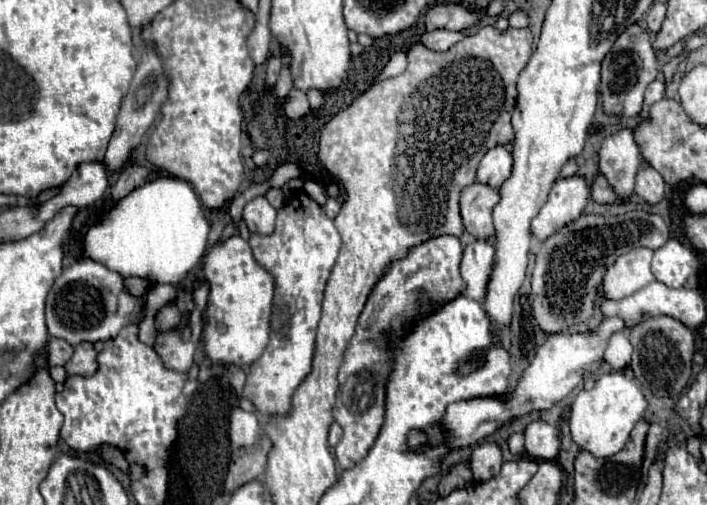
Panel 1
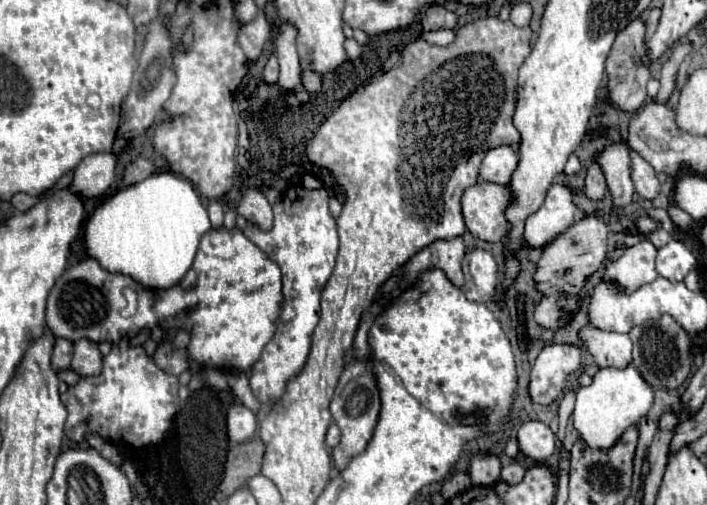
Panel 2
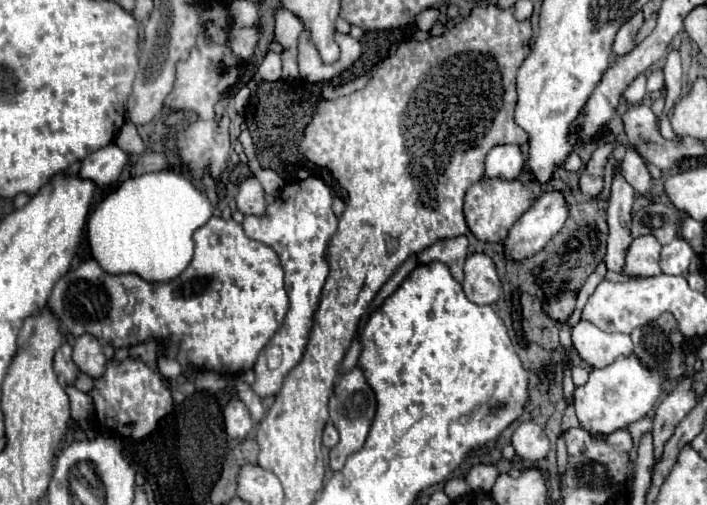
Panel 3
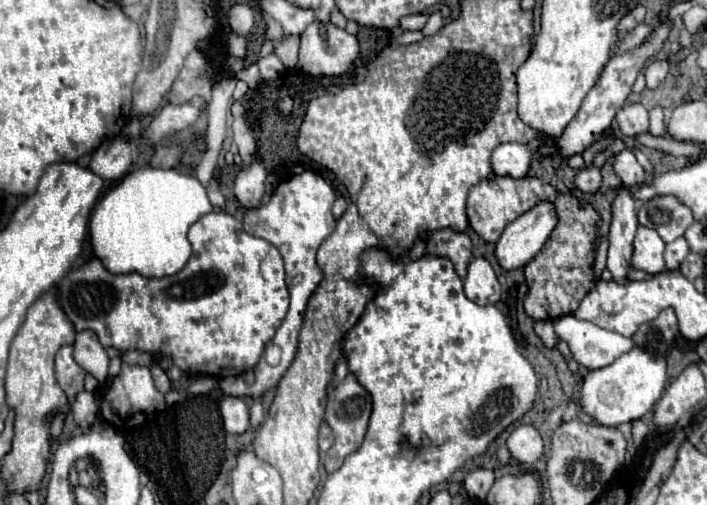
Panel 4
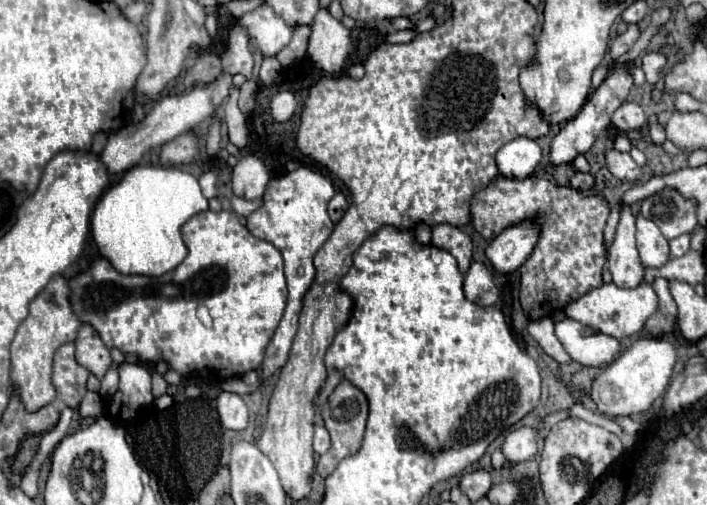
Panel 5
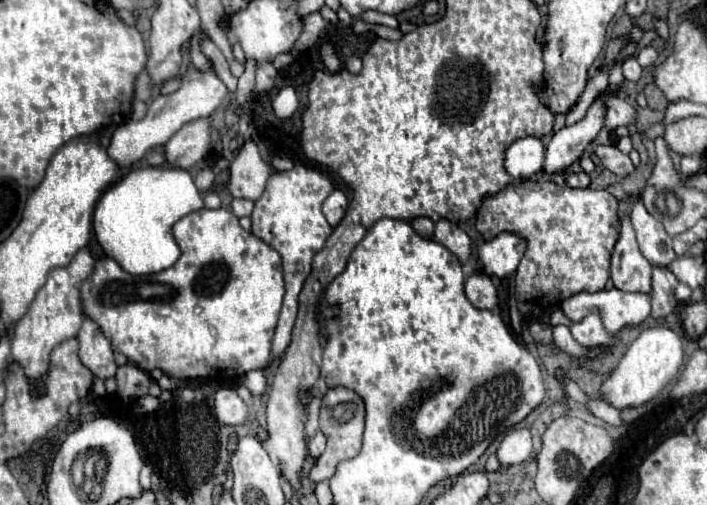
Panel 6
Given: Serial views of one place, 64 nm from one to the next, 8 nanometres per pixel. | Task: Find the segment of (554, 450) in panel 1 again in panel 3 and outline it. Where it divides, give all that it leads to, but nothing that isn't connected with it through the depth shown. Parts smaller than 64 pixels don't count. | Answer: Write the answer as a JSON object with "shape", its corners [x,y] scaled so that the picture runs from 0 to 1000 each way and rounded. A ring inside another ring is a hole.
{"shape":[[[758,836],[736,840],[724,863],[724,883],[736,907],[752,915],[772,907],[772,899],[778,895],[775,859]]]}

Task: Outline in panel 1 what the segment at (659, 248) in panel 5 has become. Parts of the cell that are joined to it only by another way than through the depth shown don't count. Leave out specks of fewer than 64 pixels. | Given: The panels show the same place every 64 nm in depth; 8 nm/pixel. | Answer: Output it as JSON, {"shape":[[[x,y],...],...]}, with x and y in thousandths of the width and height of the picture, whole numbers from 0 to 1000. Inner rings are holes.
{"shape":[[[897,491],[888,503],[874,507],[874,515],[857,535],[851,582],[857,594],[880,594],[894,586],[914,562],[925,554],[919,539],[922,495]]]}

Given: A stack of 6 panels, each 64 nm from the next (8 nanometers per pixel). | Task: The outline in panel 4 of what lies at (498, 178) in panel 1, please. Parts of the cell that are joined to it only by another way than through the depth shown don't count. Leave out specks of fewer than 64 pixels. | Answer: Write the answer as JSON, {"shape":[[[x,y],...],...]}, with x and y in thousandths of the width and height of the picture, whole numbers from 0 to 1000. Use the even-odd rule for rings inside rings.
{"shape":[[[707,285],[704,293],[699,293],[696,309],[693,309],[693,325],[696,325],[696,341],[702,349],[721,349],[721,352],[738,352],[744,349],[747,333],[750,333],[750,313],[752,305],[747,301],[747,293],[741,285]]]}

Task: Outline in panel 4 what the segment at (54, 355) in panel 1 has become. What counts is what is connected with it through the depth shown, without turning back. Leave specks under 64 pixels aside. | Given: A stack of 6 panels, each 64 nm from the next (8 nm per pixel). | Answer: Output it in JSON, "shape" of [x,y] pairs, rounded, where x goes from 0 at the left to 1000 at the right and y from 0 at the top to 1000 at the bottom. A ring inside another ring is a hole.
{"shape":[[[93,681],[79,701],[79,737],[82,737],[82,760],[93,776],[96,796],[105,792],[105,784],[119,772],[119,745],[122,737],[105,717],[102,709],[102,685]]]}

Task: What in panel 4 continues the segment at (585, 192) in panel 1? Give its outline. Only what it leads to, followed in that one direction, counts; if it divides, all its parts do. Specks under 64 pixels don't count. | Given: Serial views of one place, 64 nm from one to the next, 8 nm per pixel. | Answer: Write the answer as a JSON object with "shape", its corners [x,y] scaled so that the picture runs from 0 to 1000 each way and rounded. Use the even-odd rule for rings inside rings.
{"shape":[[[767,396],[752,416],[719,444],[702,479],[702,511],[710,531],[727,535],[750,519],[772,483],[789,448],[789,416],[784,400]]]}

